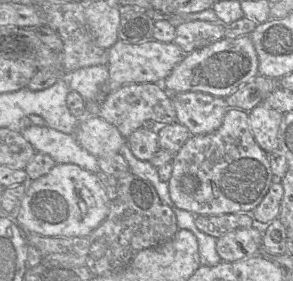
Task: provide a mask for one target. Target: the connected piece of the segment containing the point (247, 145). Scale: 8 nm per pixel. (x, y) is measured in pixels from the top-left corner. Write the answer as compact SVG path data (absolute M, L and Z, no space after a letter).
M229 108L222 125L215 131L192 135L172 160L173 170L168 180L171 200L176 207L196 215L252 213L276 180L265 152L256 142L249 124L249 112Z

